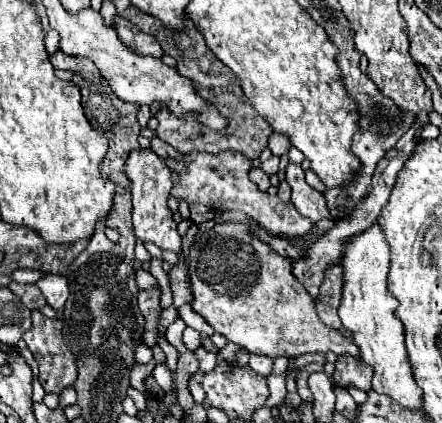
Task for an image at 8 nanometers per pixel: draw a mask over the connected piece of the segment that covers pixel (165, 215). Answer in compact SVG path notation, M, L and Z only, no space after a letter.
M140 148L140 150L132 150L128 154L124 170L126 170L126 174L130 178L130 186L132 186L132 222L134 222L136 238L150 240L150 242L158 244L160 248L168 248L168 250L178 252L180 250L180 236L176 230L174 216L168 208L168 194L172 188L170 168L150 148L148 150Z

